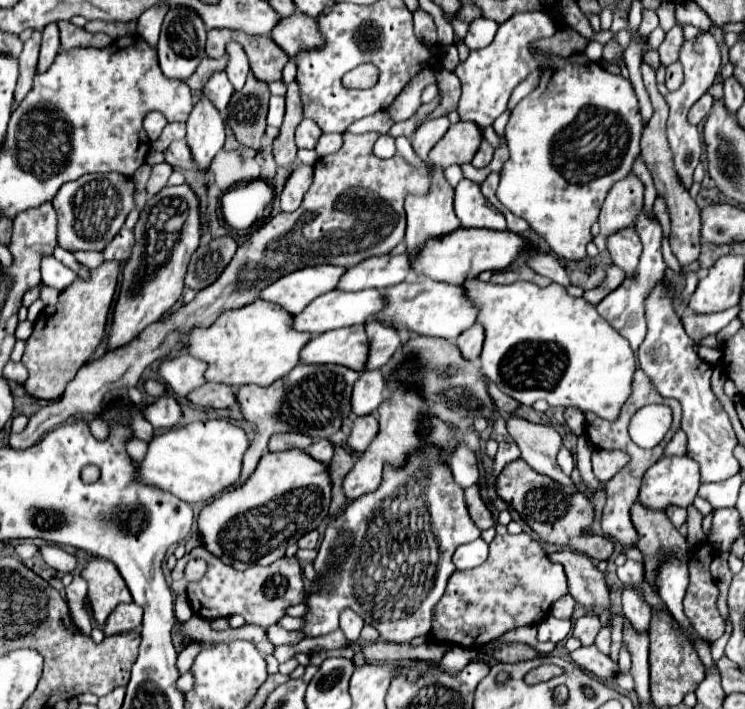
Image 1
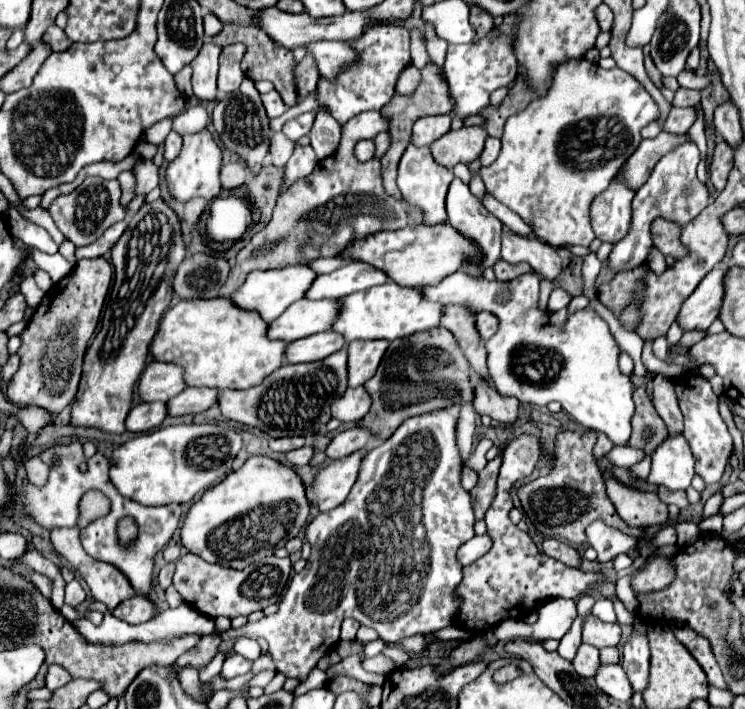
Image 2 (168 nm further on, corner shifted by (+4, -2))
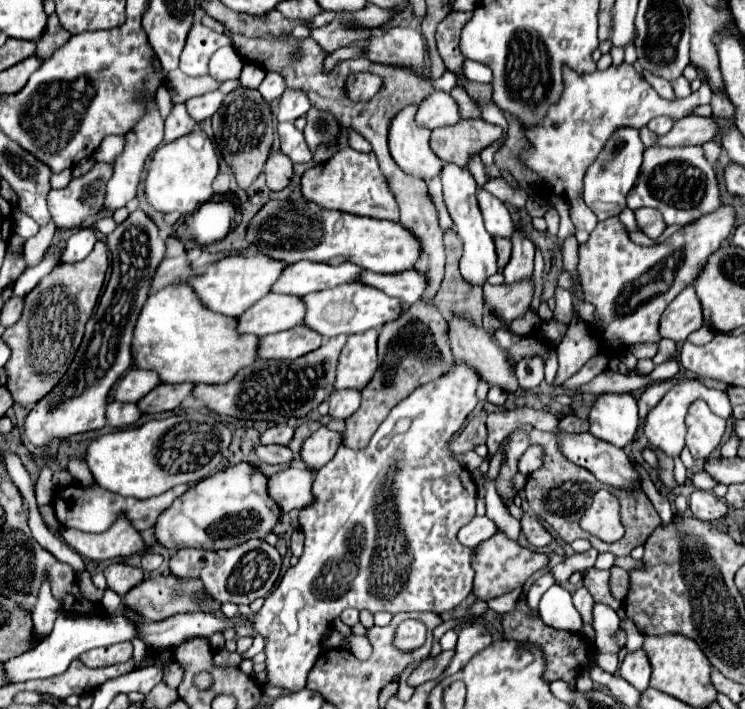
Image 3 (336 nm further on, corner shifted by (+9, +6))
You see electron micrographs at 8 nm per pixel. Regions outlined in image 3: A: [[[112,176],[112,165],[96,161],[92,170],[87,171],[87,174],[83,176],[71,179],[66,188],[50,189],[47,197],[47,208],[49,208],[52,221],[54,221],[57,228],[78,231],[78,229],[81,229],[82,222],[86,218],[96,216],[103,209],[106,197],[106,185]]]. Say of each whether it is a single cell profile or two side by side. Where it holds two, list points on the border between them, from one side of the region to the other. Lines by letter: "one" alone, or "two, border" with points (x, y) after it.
A: one

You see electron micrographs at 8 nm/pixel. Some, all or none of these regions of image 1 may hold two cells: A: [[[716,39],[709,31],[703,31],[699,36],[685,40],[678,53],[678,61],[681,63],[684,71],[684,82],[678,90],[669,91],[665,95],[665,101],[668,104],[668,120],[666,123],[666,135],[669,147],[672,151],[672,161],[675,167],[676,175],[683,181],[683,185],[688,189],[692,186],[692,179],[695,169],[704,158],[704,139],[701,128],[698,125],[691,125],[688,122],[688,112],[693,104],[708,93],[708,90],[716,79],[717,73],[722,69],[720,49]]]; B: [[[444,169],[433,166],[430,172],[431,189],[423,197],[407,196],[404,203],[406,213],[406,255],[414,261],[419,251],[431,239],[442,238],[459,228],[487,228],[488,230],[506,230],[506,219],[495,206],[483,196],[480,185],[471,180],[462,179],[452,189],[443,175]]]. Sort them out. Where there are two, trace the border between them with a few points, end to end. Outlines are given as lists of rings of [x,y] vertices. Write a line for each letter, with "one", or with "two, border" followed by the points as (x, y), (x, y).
A: one
B: two, border (454, 189), (453, 210), (458, 222), (462, 226)

